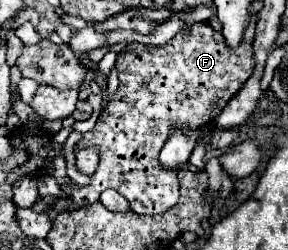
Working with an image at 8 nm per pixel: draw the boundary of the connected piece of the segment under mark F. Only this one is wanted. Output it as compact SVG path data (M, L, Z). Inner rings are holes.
M257 16L251 18L251 24L245 32L243 42L231 50L225 46L225 40L219 32L215 32L211 26L193 24L187 30L179 32L173 40L169 40L165 46L149 46L149 44L129 44L123 52L119 52L115 68L119 72L119 90L115 92L113 102L101 112L97 124L93 130L85 132L77 146L99 146L99 166L95 174L89 176L89 184L81 186L75 182L67 182L61 186L61 190L67 194L65 198L55 198L51 204L51 210L55 214L59 212L71 212L71 206L93 206L99 202L99 194L107 188L113 188L127 196L127 200L133 204L135 214L163 214L169 208L173 208L179 200L179 180L177 174L171 170L167 172L159 164L159 150L167 142L171 130L197 130L207 126L211 120L219 116L219 112L225 108L225 104L237 94L237 90L247 82L253 70L253 34L255 34L255 22Z

